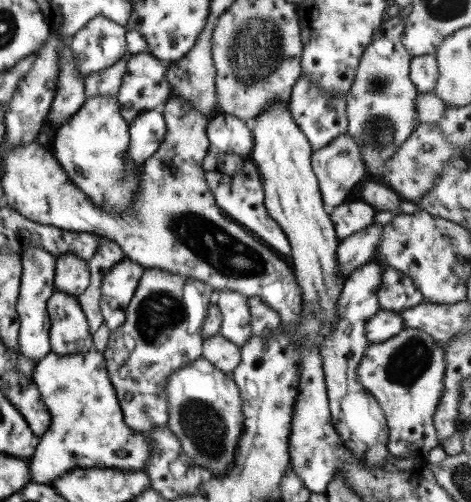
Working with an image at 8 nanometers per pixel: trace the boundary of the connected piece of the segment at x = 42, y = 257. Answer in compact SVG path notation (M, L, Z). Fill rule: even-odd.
M39 246L27 248L21 253L22 275L19 297L16 303L20 323L18 335L19 354L21 356L25 355L31 361L39 362L51 351L51 321L47 311L47 302L56 290L54 284L56 258L51 252Z

